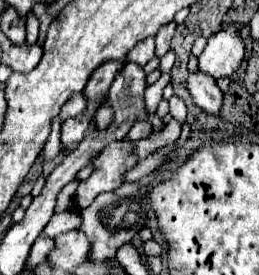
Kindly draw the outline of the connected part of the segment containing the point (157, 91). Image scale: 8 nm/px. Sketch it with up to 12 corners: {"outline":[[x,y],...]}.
{"outline":[[169,73],[144,92],[146,111],[155,114],[163,89],[171,81]]}

